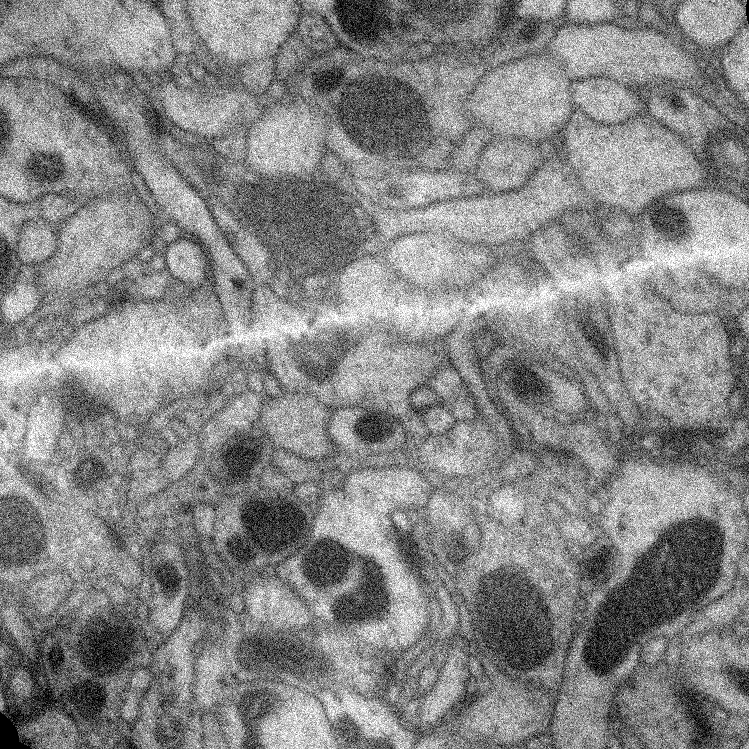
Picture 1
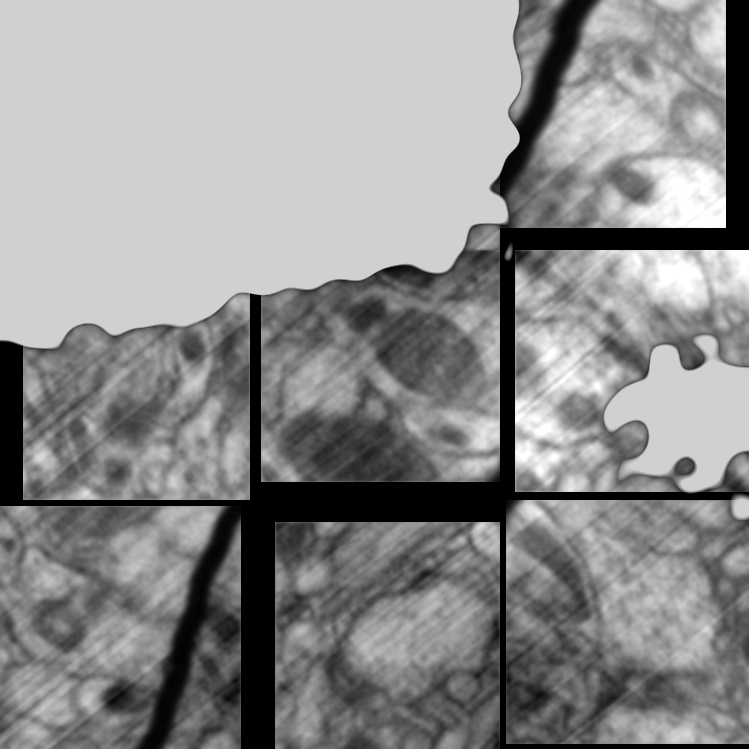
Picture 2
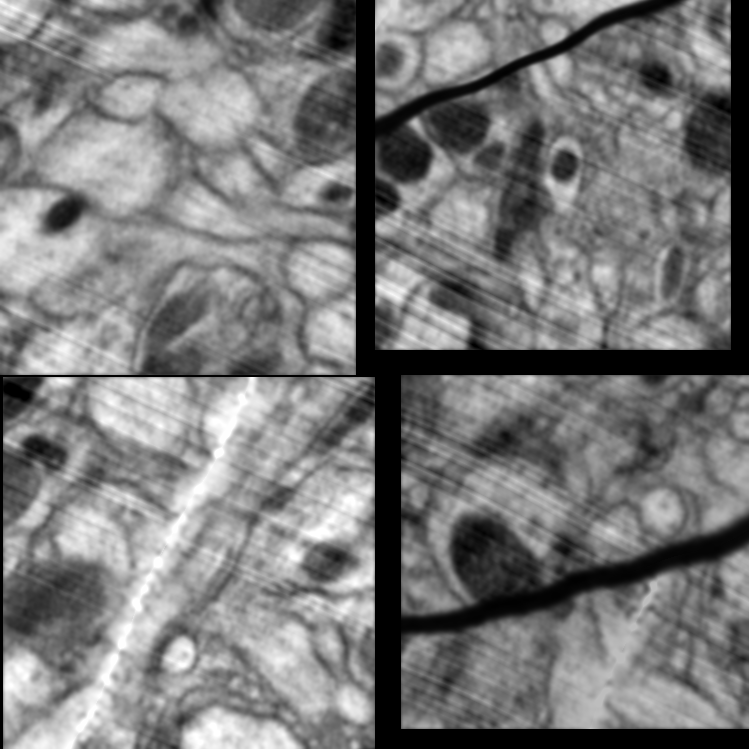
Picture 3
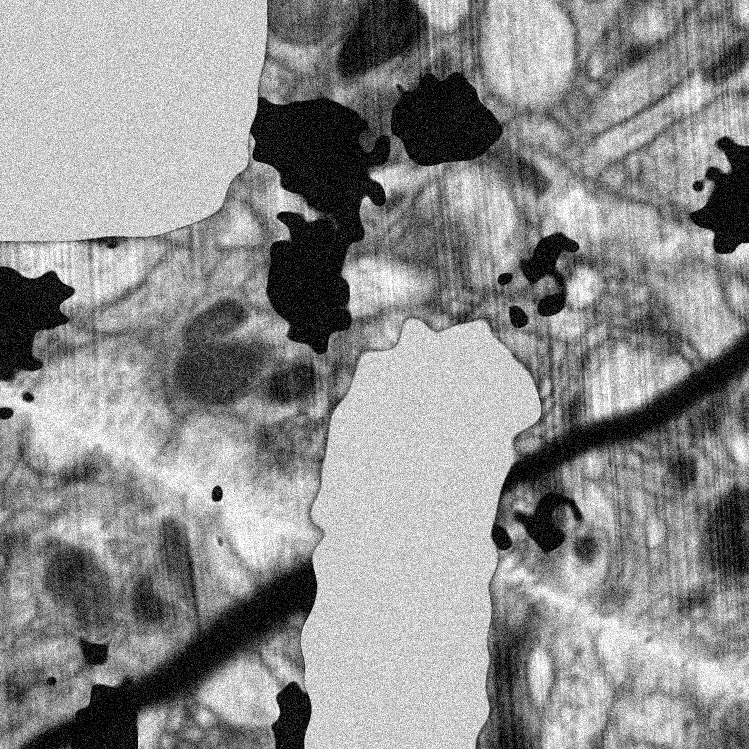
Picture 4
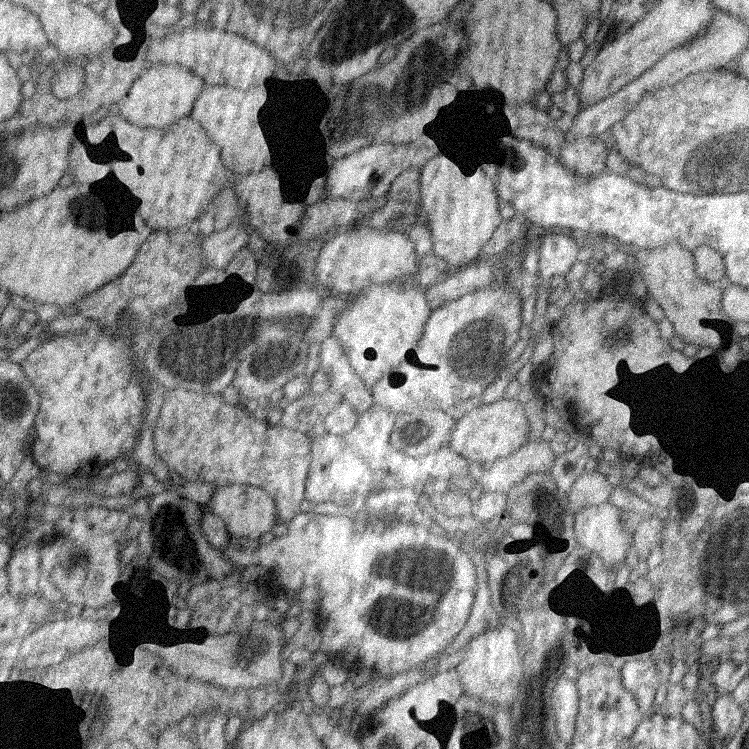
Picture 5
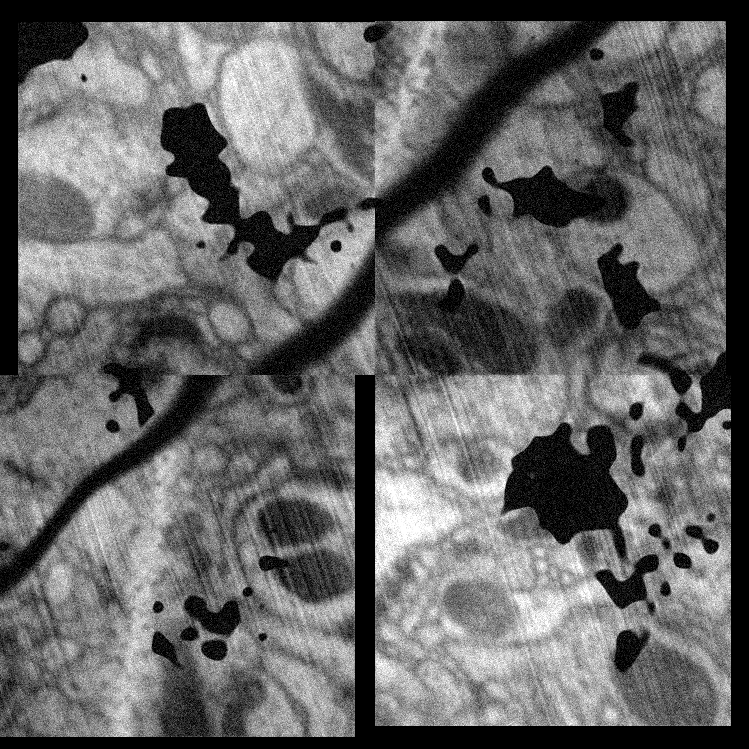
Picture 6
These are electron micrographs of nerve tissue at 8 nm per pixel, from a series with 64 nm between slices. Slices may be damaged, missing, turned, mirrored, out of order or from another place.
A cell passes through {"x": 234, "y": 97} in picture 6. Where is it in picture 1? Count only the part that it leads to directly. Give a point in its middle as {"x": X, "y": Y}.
{"x": 242, "y": 4}

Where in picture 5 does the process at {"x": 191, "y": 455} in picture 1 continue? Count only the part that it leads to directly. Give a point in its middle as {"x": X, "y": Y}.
{"x": 591, "y": 488}

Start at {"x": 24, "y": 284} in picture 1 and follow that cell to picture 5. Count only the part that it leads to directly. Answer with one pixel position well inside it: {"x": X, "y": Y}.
{"x": 741, "y": 304}

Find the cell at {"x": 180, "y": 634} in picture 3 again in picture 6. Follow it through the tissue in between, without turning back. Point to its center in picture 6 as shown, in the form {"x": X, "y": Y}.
{"x": 227, "y": 320}

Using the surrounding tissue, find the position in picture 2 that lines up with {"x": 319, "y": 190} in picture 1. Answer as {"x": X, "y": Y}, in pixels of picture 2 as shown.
{"x": 364, "y": 429}

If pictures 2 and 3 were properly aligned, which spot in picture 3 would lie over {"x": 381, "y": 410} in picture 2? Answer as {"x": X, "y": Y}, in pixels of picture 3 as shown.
{"x": 35, "y": 549}

